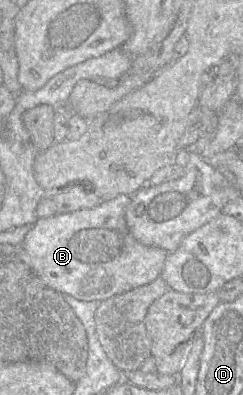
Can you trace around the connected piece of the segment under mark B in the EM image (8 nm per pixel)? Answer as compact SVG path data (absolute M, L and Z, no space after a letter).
M119 194L101 201L94 208L38 218L21 245L36 275L58 293L68 294L80 301L103 301L159 278L169 253L161 248L146 246L131 234L125 220L131 199L132 196Z

